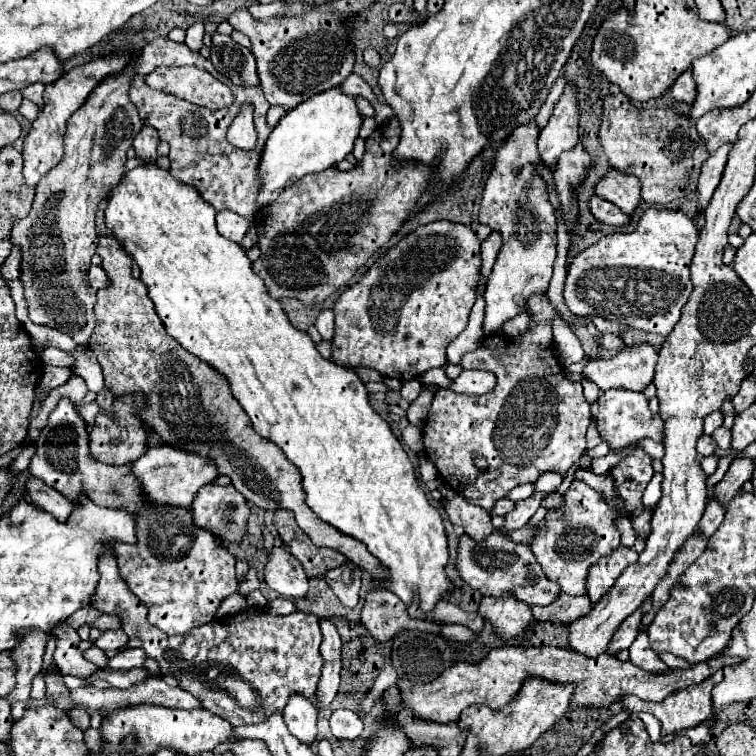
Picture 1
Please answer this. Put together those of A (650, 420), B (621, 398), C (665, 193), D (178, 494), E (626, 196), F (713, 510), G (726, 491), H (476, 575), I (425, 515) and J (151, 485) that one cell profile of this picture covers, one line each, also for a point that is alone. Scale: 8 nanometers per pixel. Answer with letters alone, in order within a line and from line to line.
A B
C
D J
E
F
G
H
I

